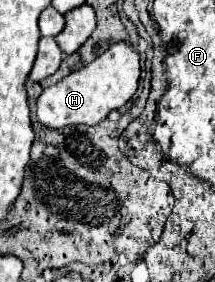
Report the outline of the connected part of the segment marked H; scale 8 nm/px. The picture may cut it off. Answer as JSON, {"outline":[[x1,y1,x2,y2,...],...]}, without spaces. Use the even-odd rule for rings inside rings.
{"outline":[[119,41,89,65,69,73,53,87,47,87,37,99,37,119,51,129,59,129,65,125,97,125,113,109,121,109,135,95,139,75,139,53,129,43]]}

